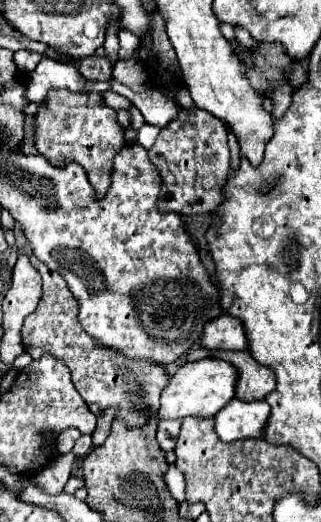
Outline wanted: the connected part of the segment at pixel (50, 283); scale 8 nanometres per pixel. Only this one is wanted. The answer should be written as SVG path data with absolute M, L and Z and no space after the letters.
M30 255L30 263L38 269L44 281L44 293L36 311L28 315L22 325L22 345L26 353L30 353L34 359L50 353L56 359L64 361L72 373L76 391L88 403L90 411L106 411L104 417L98 419L96 431L92 433L94 445L104 443L114 417L124 417L124 421L128 419L130 425L144 425L148 413L156 415L156 409L160 407L160 393L164 389L164 383L168 383L168 373L164 367L150 361L132 361L120 357L118 353L104 353L104 349L96 349L96 341L92 341L76 321L76 299L72 297L64 277L48 269L34 255Z

